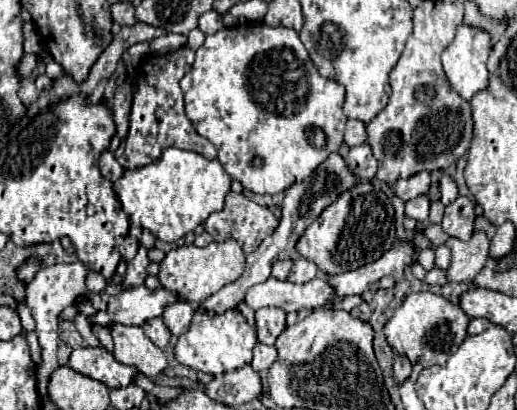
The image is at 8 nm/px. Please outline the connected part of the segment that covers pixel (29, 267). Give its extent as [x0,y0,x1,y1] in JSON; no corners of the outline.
[18,258,40,284]

